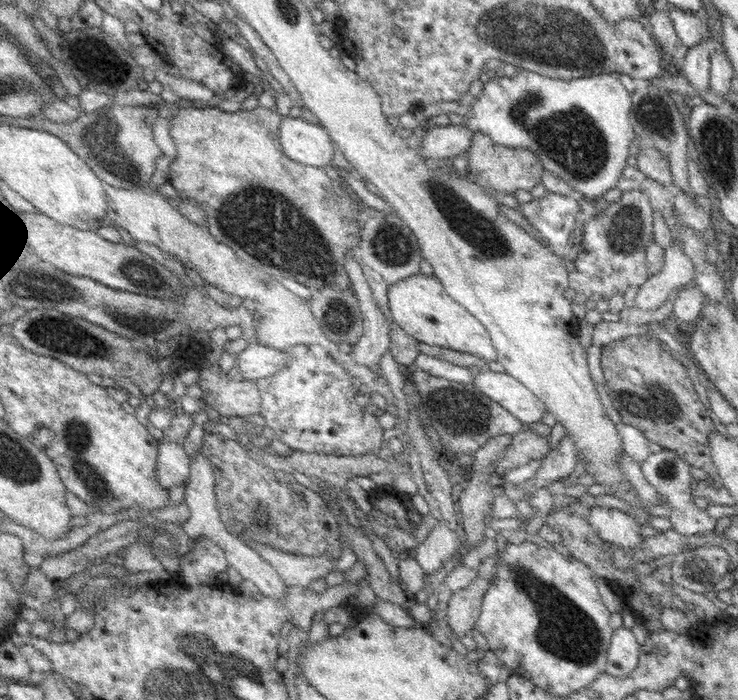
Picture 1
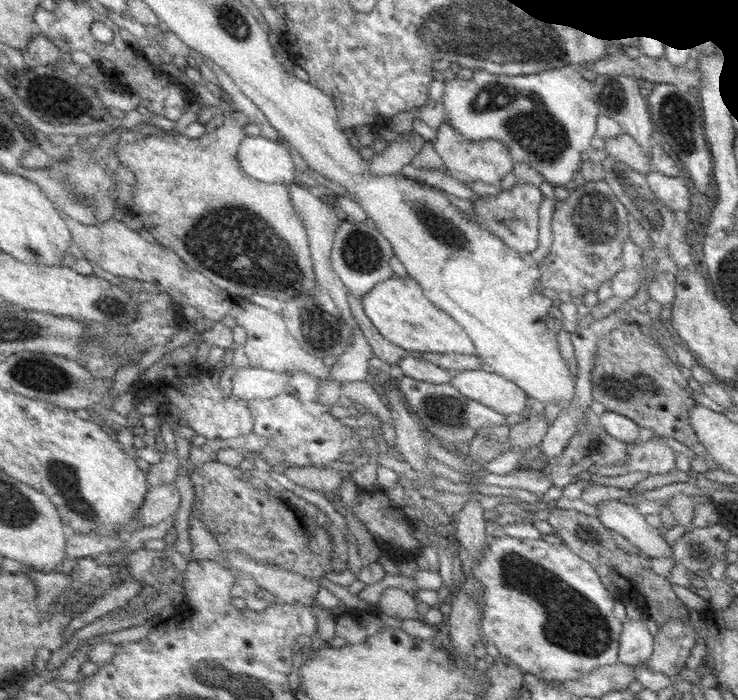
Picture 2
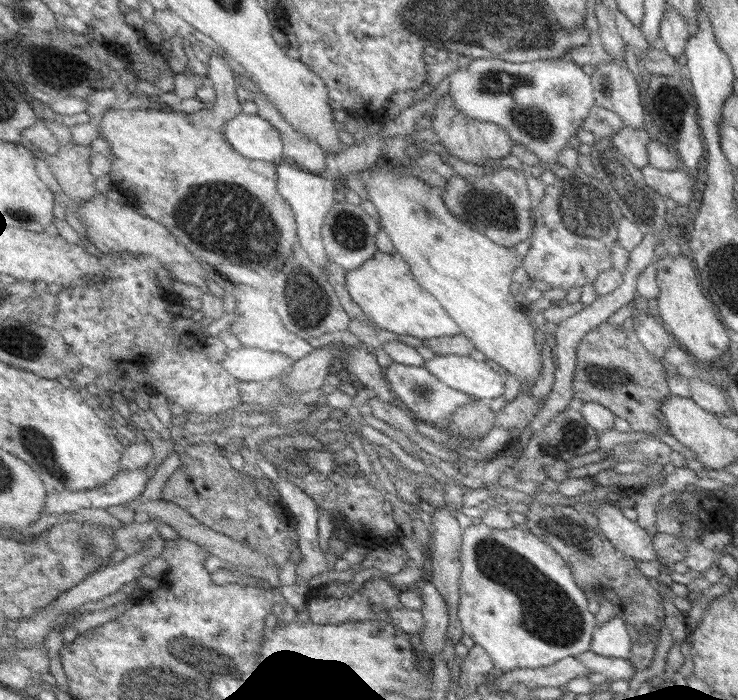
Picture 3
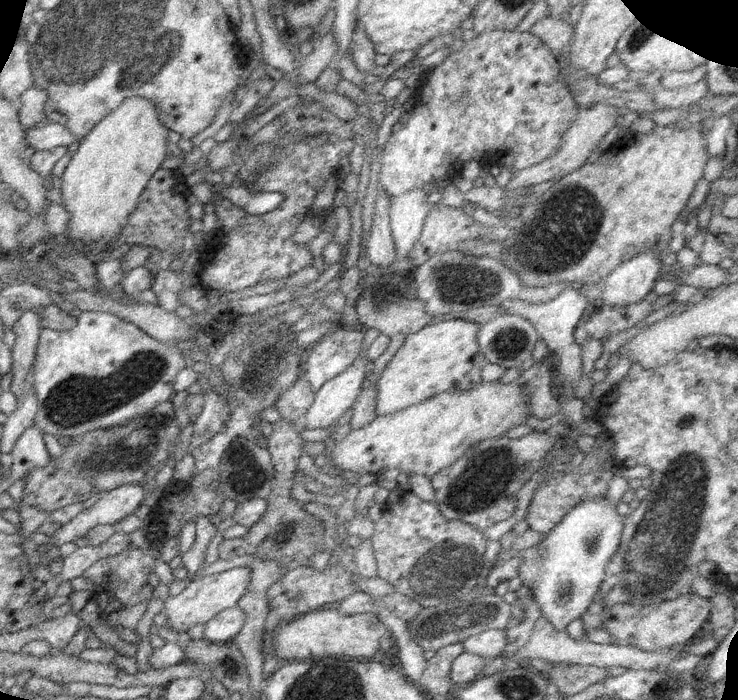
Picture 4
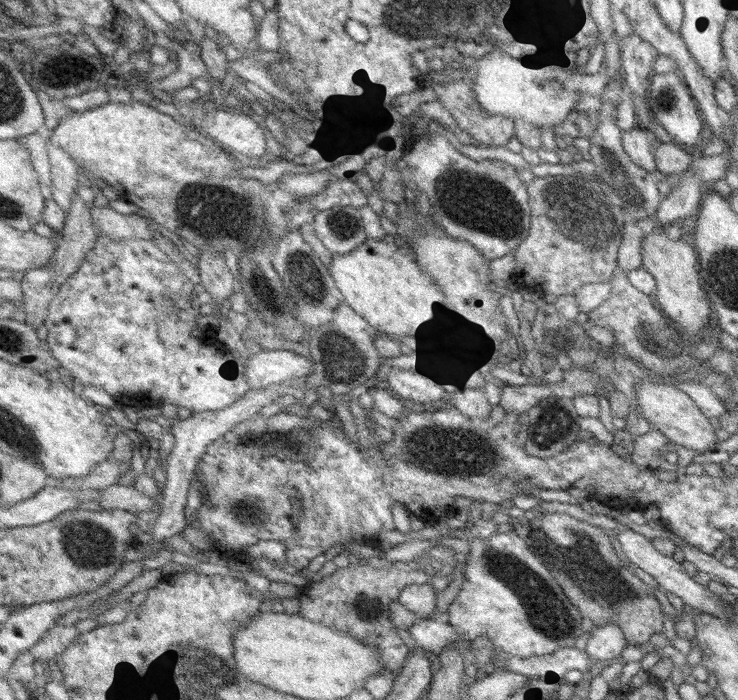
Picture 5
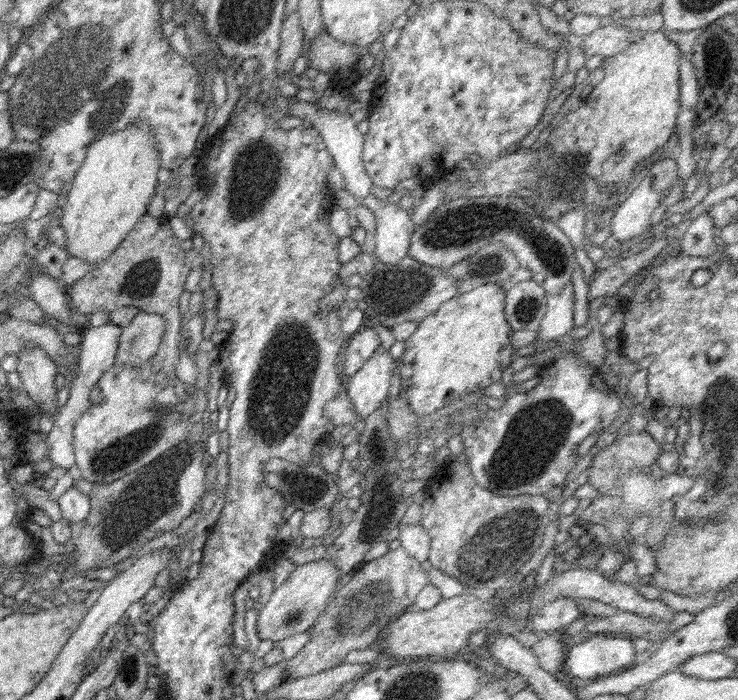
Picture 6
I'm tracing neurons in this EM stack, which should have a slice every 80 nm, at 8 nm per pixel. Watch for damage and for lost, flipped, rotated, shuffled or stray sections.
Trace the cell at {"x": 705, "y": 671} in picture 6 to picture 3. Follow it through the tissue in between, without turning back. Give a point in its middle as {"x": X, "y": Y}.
{"x": 673, "y": 33}

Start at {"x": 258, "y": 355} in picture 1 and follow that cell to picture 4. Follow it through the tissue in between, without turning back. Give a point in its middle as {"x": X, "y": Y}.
{"x": 407, "y": 214}

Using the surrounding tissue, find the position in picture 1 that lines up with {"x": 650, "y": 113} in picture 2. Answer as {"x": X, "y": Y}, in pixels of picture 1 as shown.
{"x": 688, "y": 129}

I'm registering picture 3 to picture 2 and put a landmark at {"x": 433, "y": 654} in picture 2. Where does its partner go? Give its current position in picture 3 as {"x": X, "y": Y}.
{"x": 408, "y": 639}

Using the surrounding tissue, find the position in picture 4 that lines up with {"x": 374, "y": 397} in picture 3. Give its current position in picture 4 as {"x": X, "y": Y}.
{"x": 341, "y": 311}

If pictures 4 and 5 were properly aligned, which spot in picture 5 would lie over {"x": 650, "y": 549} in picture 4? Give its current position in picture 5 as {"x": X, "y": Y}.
{"x": 491, "y": 25}

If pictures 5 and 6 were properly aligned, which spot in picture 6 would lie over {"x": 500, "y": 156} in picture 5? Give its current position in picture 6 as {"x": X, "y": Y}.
{"x": 570, "y": 476}

